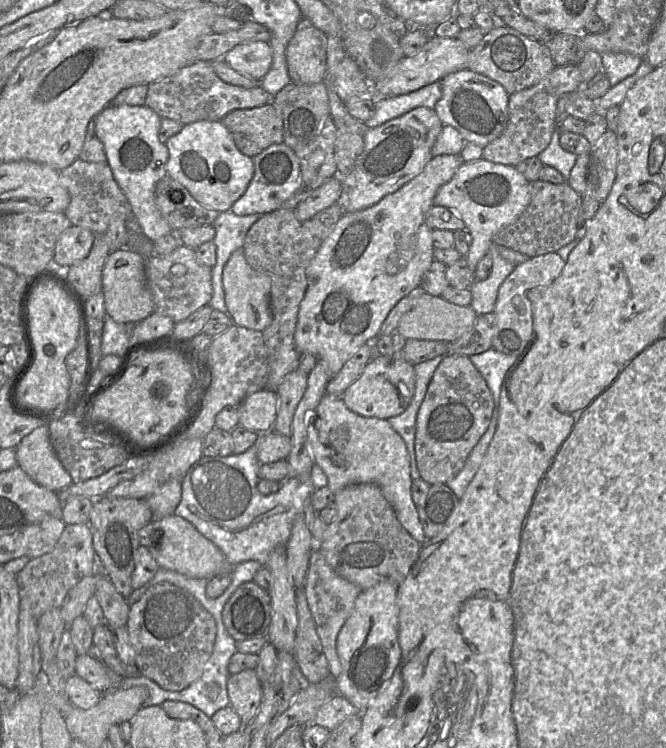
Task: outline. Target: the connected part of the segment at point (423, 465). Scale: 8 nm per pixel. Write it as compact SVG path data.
M445 355L417 414L415 456L420 478L429 485L445 484L453 479L488 429L493 409L492 392L469 356Z

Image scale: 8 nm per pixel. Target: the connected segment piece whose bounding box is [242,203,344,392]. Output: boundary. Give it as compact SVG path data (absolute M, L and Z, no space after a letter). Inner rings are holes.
M336 203L311 219L300 221L293 209L279 208L261 214L245 236L242 248L248 264L271 278L270 307L273 320L262 332L269 364L269 378L265 389L277 392L284 378L299 368L301 353L296 348L294 333L300 303L308 287L306 269L343 214L342 208Z

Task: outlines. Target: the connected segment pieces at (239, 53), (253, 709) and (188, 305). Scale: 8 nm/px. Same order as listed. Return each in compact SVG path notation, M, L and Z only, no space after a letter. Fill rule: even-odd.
M250 41L236 45L221 58L237 72L260 81L268 73L273 50L264 41Z
M255 669L230 674L227 691L230 706L240 716L243 725L249 724L257 714L262 700L262 683Z
M183 244L168 255L153 255L146 259L146 280L155 304L155 312L170 317L176 324L209 304L213 295L211 269L212 267L197 260L195 249Z

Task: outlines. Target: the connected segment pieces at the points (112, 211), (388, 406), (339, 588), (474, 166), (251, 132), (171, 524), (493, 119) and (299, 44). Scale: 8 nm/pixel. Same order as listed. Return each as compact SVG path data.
M78 158L60 171L60 181L70 194L71 200L64 214L72 225L87 228L94 234L104 234L113 215L128 217L132 213L132 207L115 180L108 162L88 162Z
M395 332L392 335L394 354L380 355L367 363L358 379L342 395L342 399L349 410L364 417L389 419L400 415L408 408L415 393L416 376L415 365L405 361L398 354L405 346L406 340Z
M315 548L310 555L303 589L315 622L317 634L321 640L323 651L328 661L330 676L337 678L342 670L337 653L338 633L352 612L357 596L362 590L357 585L335 573L327 564L323 554L318 548Z
M483 158L462 163L455 175L438 189L433 201L434 205L454 210L465 223L465 229L472 236L471 247L465 258L473 271L490 251L493 236L514 223L529 202L529 181L514 166Z
M272 101L254 108L233 110L221 121L231 133L237 148L250 157L258 155L273 144L284 141L282 115Z
M173 514L161 519L154 518L154 525L156 530L162 530L161 541L158 546L155 546L158 531L154 531L154 543L152 547L148 548L159 567L179 572L191 578L211 579L221 573L232 572L234 566L228 564L224 553L188 520Z
M469 69L450 73L440 80L442 95L434 110L443 125L456 128L465 142L482 148L498 138L508 120L509 94L498 82Z
M302 17L286 47L291 83L310 85L323 81L327 68L328 35Z

